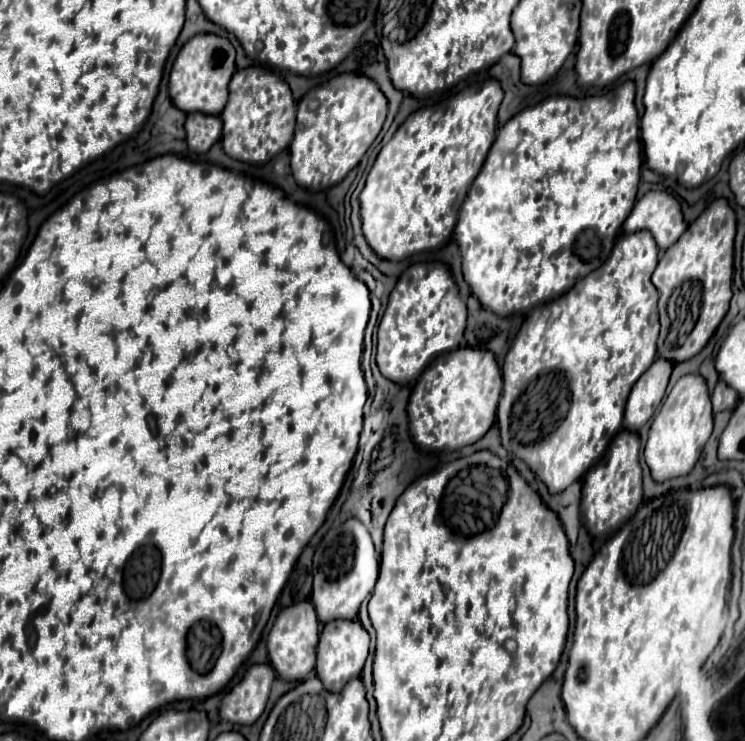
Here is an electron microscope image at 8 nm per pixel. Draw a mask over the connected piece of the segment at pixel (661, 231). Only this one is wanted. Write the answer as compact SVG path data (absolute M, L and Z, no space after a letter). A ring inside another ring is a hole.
M648 192L640 198L624 222L624 232L648 230L660 250L668 250L686 230L682 208L668 192Z

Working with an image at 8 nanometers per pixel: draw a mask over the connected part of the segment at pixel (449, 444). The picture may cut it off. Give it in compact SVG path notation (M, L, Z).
M458 348L438 356L422 374L408 402L412 440L426 450L460 450L476 444L496 422L502 376L490 350Z

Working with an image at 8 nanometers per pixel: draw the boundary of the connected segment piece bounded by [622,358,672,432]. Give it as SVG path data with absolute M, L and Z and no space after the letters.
M658 358L646 370L646 374L642 374L642 378L634 384L628 396L624 426L622 426L624 430L638 432L654 416L666 394L670 374L672 374L672 364L664 358Z

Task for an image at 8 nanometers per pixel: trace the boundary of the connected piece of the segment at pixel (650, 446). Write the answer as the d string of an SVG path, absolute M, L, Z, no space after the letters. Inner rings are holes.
M696 374L682 376L668 394L668 398L664 400L660 412L654 416L650 426L644 458L646 464L650 466L654 482L666 482L690 474L710 434L712 434L712 402L708 386L702 376Z

